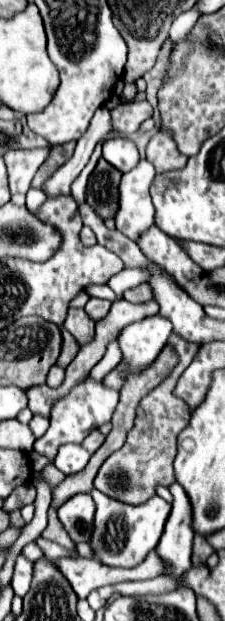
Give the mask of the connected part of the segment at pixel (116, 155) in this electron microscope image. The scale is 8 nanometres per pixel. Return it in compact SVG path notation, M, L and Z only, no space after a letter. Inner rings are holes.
M109 138L103 142L103 158L121 172L129 172L137 166L139 152L129 138Z

